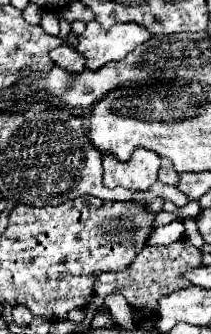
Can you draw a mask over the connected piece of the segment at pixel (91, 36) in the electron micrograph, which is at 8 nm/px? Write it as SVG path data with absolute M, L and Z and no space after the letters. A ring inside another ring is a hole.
M90 21L86 31L78 37L78 53L86 57L86 67L96 71L110 61L120 61L134 47L146 43L152 35L138 23L118 23L110 31L102 29L98 21Z

